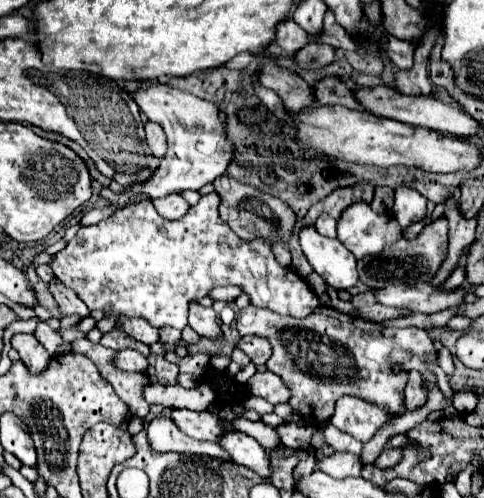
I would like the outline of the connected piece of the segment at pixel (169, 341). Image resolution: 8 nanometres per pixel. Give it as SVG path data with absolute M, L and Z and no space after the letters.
M162 328L162 330L160 330L160 342L162 342L162 344L166 344L166 346L176 346L176 344L180 344L180 340L182 340L180 330L174 330L174 328Z

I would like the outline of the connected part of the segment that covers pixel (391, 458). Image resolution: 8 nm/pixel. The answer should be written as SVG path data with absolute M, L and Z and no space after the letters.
M384 448L382 454L376 458L378 468L388 468L396 466L402 460L402 448Z

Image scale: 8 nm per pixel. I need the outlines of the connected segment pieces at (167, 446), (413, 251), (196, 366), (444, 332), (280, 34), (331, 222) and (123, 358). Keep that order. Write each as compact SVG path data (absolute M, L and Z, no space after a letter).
M156 416L146 426L148 442L156 452L184 452L184 454L206 454L222 460L230 460L226 452L216 442L194 440L178 430L178 426L168 416Z
M440 216L438 220L426 224L424 230L414 240L402 238L398 244L386 248L386 252L358 260L358 272L360 280L370 288L386 288L390 284L430 282L440 270L446 256L448 256L448 220L446 216Z
M166 351L165 359L179 366L179 372L202 375L207 371L210 356L197 353L179 357L175 352Z
M436 328L436 330L432 330L430 336L436 338L436 340L440 340L452 352L452 358L456 358L456 354L454 354L454 342L460 338L460 332L450 332L448 328Z
M288 18L276 26L274 44L278 44L284 52L294 54L308 44L308 34L292 18Z
M320 214L320 218L316 220L316 230L322 234L322 236L330 236L334 238L336 236L336 220L330 218L328 214Z
M120 350L116 354L116 362L126 372L146 372L148 360L138 350Z

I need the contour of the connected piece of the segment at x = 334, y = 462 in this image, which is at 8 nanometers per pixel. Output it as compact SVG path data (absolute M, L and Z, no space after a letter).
M334 452L326 456L322 462L316 462L316 468L326 472L330 478L344 480L344 478L358 478L362 462L360 456L348 452Z

